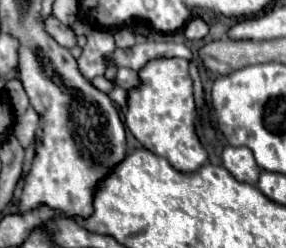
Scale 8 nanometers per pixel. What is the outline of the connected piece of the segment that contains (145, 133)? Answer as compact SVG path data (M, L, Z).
M153 59L141 71L141 87L129 91L129 109L125 125L135 139L151 153L165 157L181 173L193 173L207 163L207 151L195 135L193 83L187 71L187 59Z

